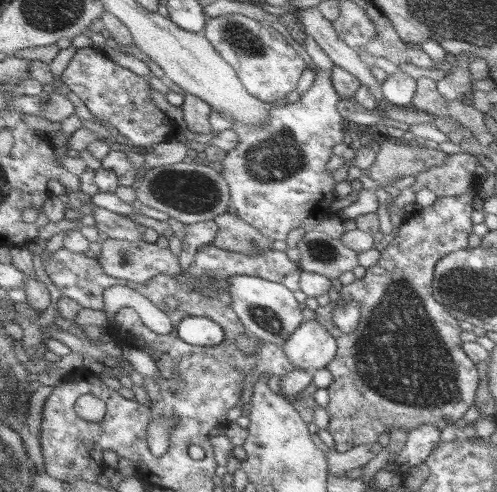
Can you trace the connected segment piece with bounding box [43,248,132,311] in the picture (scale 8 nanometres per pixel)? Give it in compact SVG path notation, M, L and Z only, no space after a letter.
M64 248L54 252L48 262L44 263L43 268L65 297L75 300L84 308L92 308L92 310L105 310L102 294L107 288L116 285L132 286L127 281L106 274L100 268L97 258L87 258L84 254L74 254Z

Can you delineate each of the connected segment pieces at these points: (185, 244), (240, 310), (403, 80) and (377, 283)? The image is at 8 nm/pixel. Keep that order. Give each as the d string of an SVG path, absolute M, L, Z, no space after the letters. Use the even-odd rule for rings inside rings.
M205 220L185 226L185 231L185 236L181 240L182 251L178 257L181 272L194 262L200 247L204 244L211 244L218 232L218 227L214 220Z
M250 276L230 277L227 283L232 297L233 312L238 315L247 332L260 341L284 344L306 320L302 315L303 305L296 301L294 291L289 290L284 283Z
M398 69L394 74L387 75L386 80L381 84L381 93L384 102L388 105L410 107L416 87L417 80Z
M474 191L460 195L458 197L438 197L432 206L426 206L426 208L420 209L420 211L413 213L410 217L404 217L404 223L399 228L400 231L396 234L396 237L389 242L388 247L379 253L378 262L374 264L374 267L366 269L366 275L361 279L356 279L353 283L350 283L343 287L346 291L346 298L340 294L340 300L330 301L325 306L319 306L316 310L315 320L323 324L328 332L335 338L337 342L336 356L327 364L328 369L333 376L333 383L327 389L329 395L329 404L325 408L329 414L329 423L327 425L327 431L333 436L335 440L335 450L338 452L346 452L355 446L362 446L363 444L374 444L378 440L378 436L382 434L391 433L393 430L407 430L409 433L411 430L428 424L438 429L446 428L455 424L457 420L460 420L464 416L466 410L474 405L475 393L477 392L477 386L481 381L481 377L476 370L475 362L472 362L464 349L462 348L462 340L460 334L462 334L462 328L459 325L459 319L452 316L445 306L442 306L433 297L433 288L431 287L433 281L433 273L438 264L444 256L452 252L457 252L463 249L468 249L468 238L473 231L473 223L470 220L470 214L474 212L473 198L476 196ZM350 301L356 301L359 304L361 317L358 326L354 329L354 332L346 333L338 329L335 324L332 324L332 311L335 308L340 308Z

